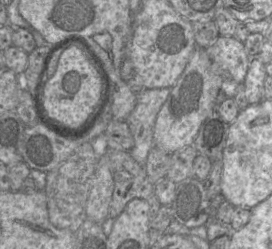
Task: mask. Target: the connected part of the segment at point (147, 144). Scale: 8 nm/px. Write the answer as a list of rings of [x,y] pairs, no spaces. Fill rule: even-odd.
[[[144,88],[137,92],[136,105],[131,114],[125,120],[134,138],[134,145],[129,151],[131,156],[139,163],[144,165],[146,158],[154,146],[154,125],[157,115],[170,95],[170,88]]]

